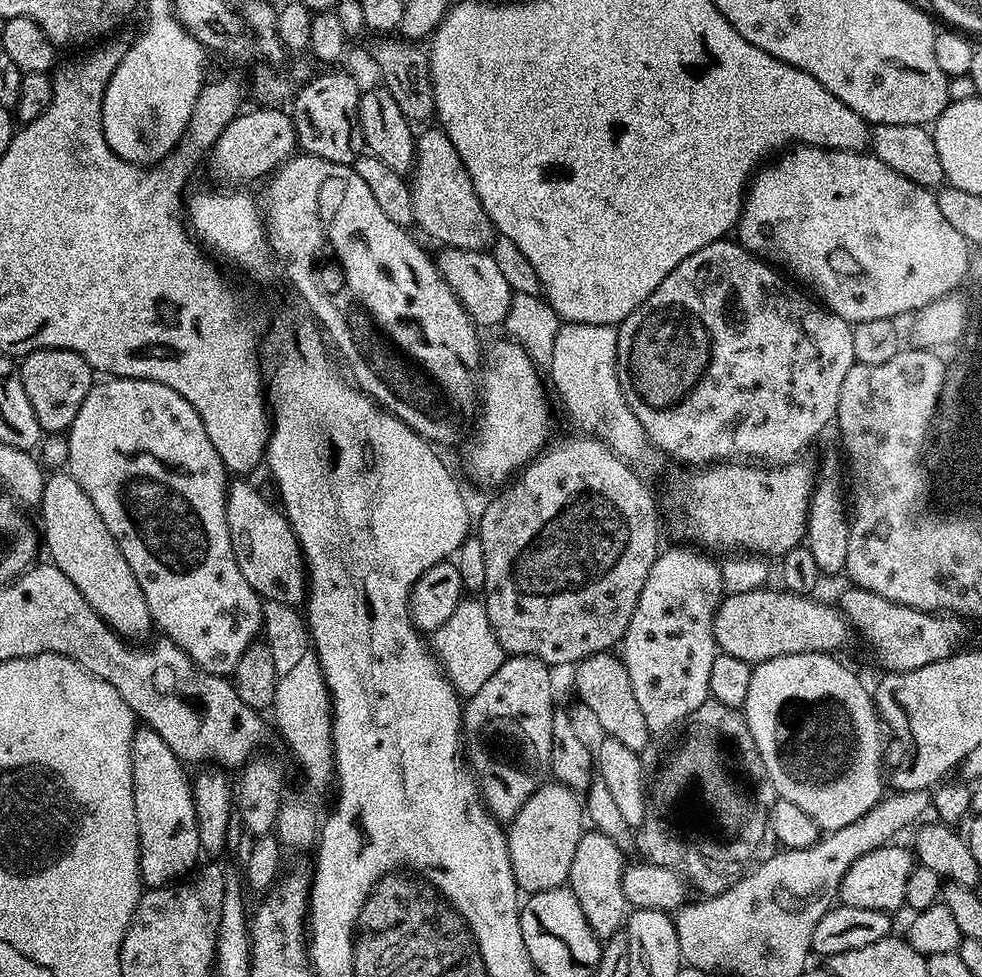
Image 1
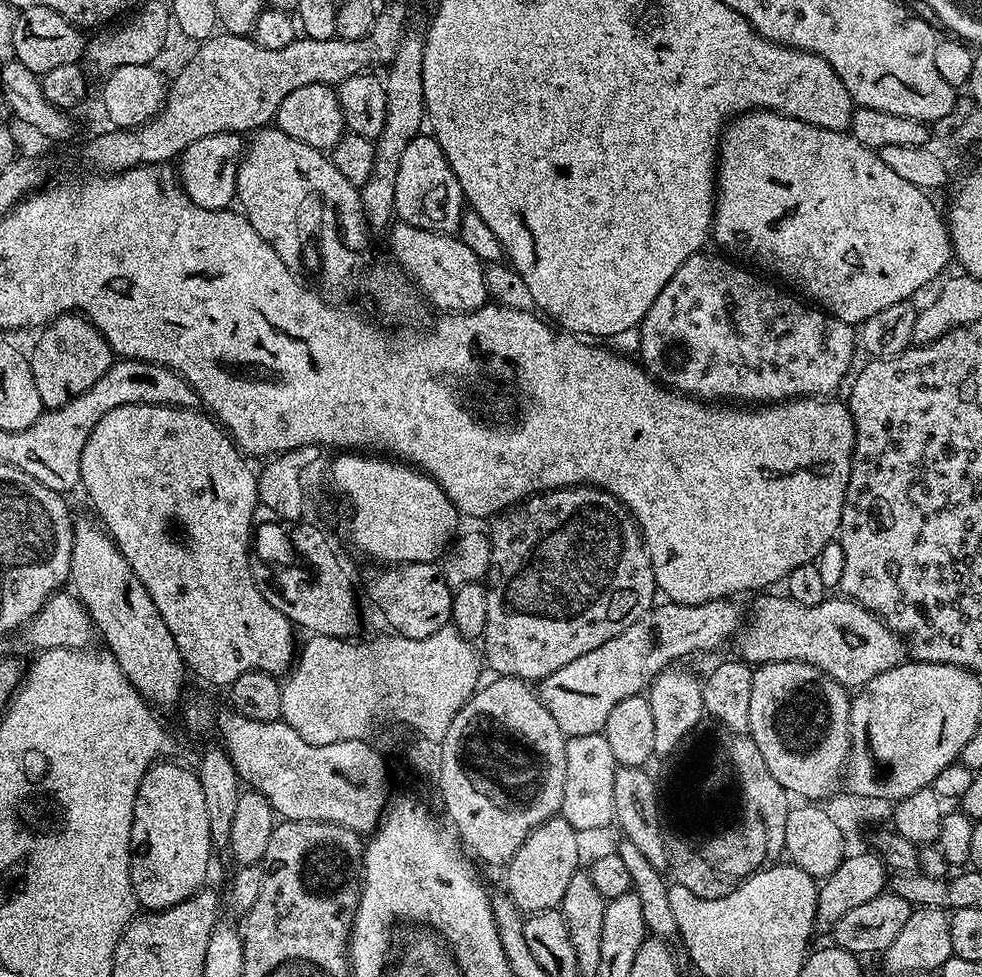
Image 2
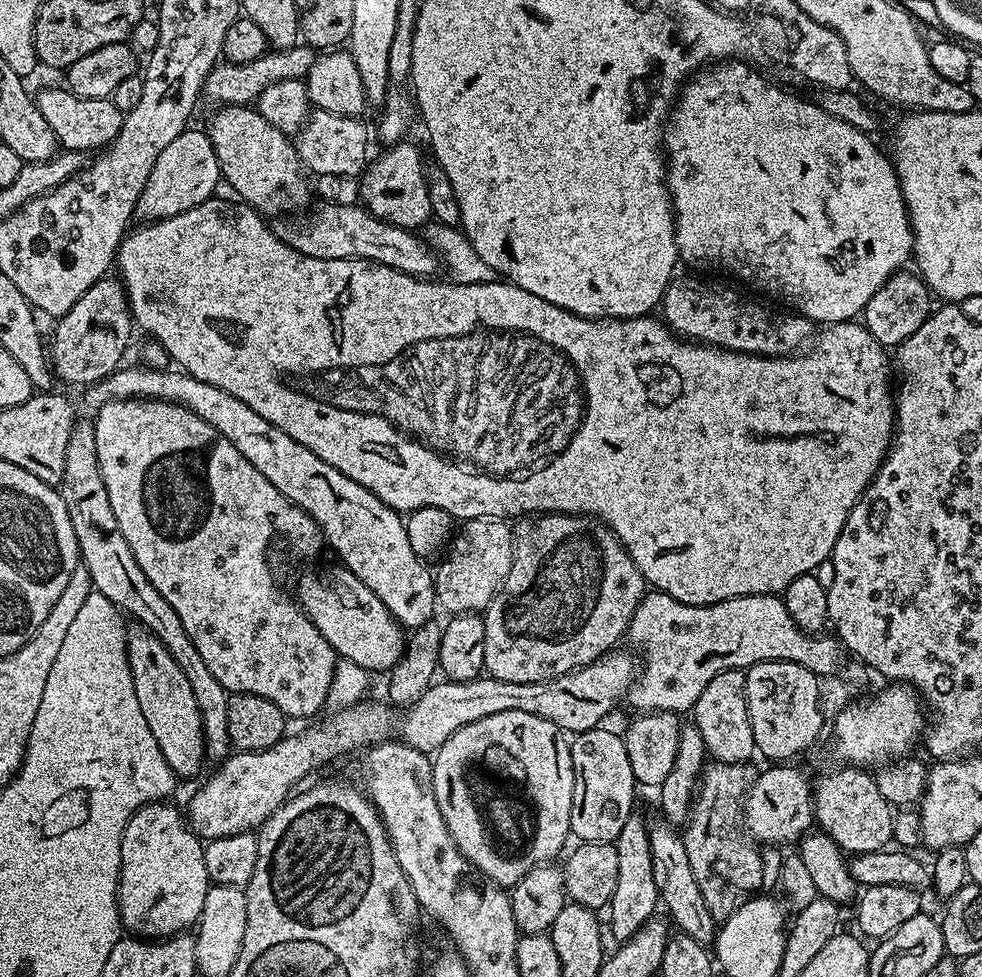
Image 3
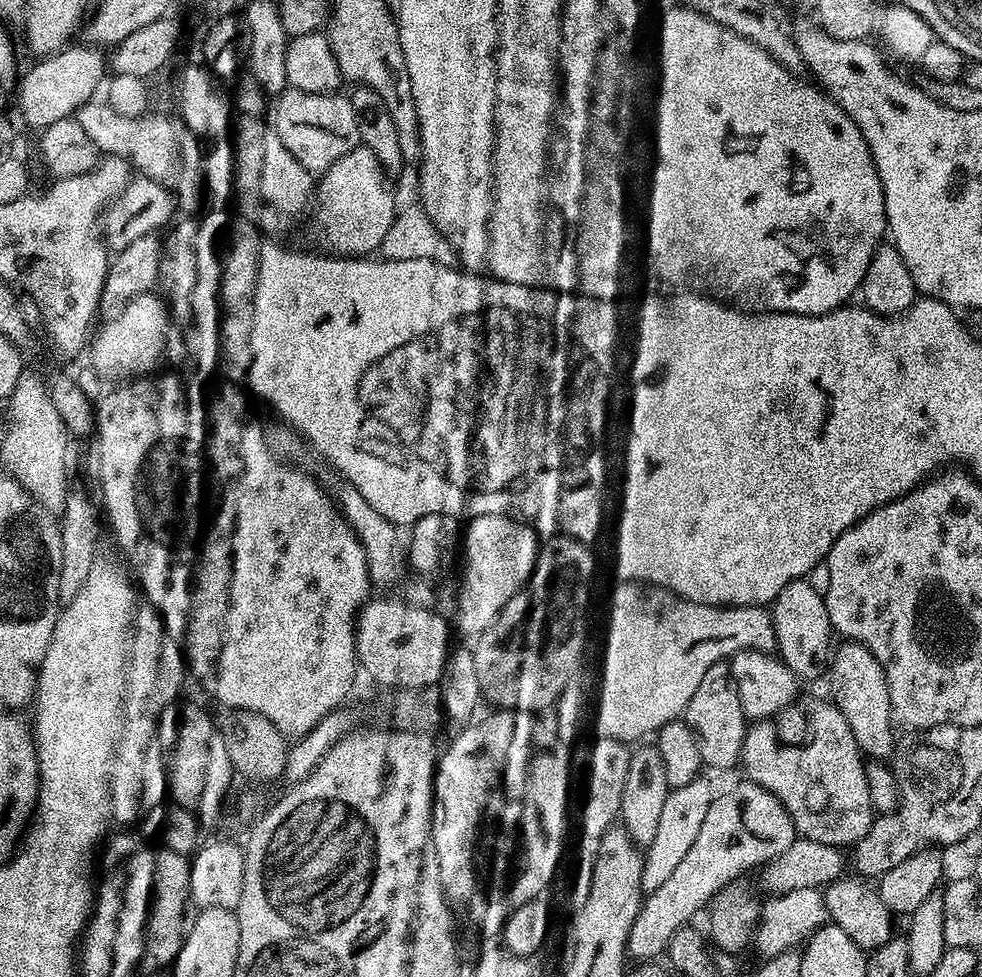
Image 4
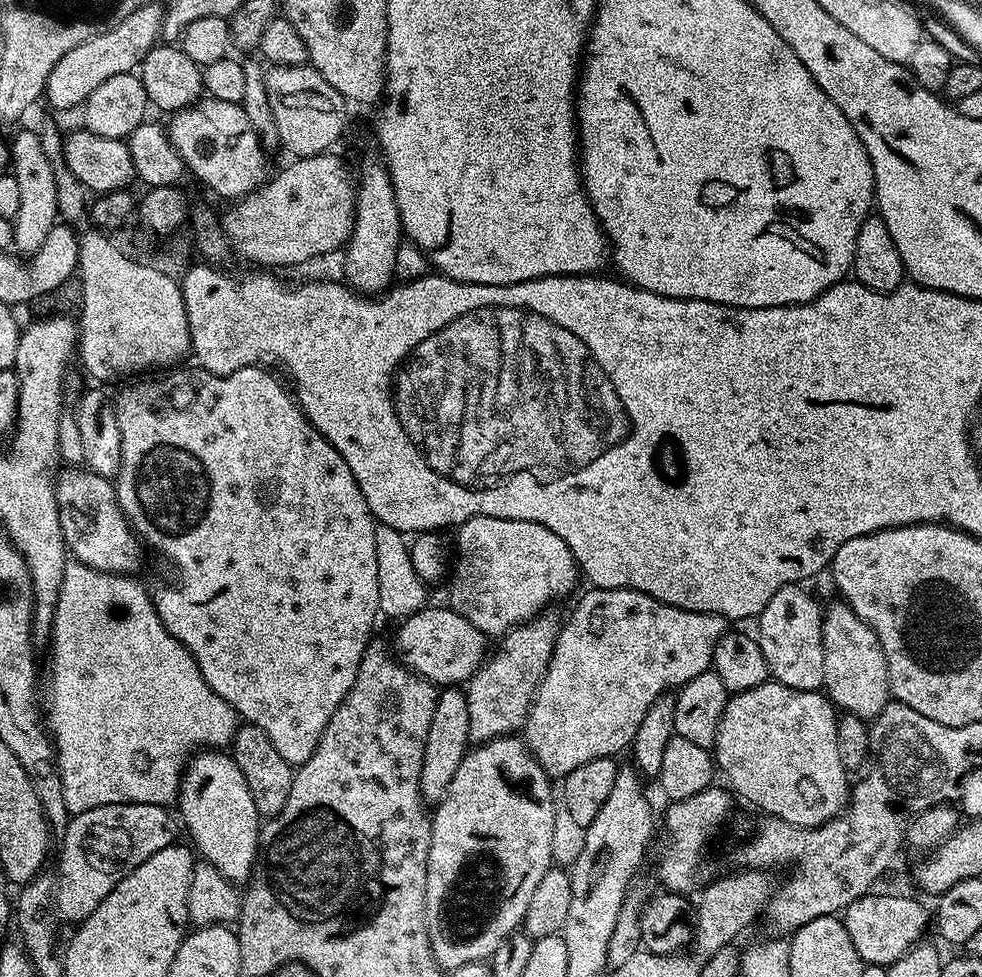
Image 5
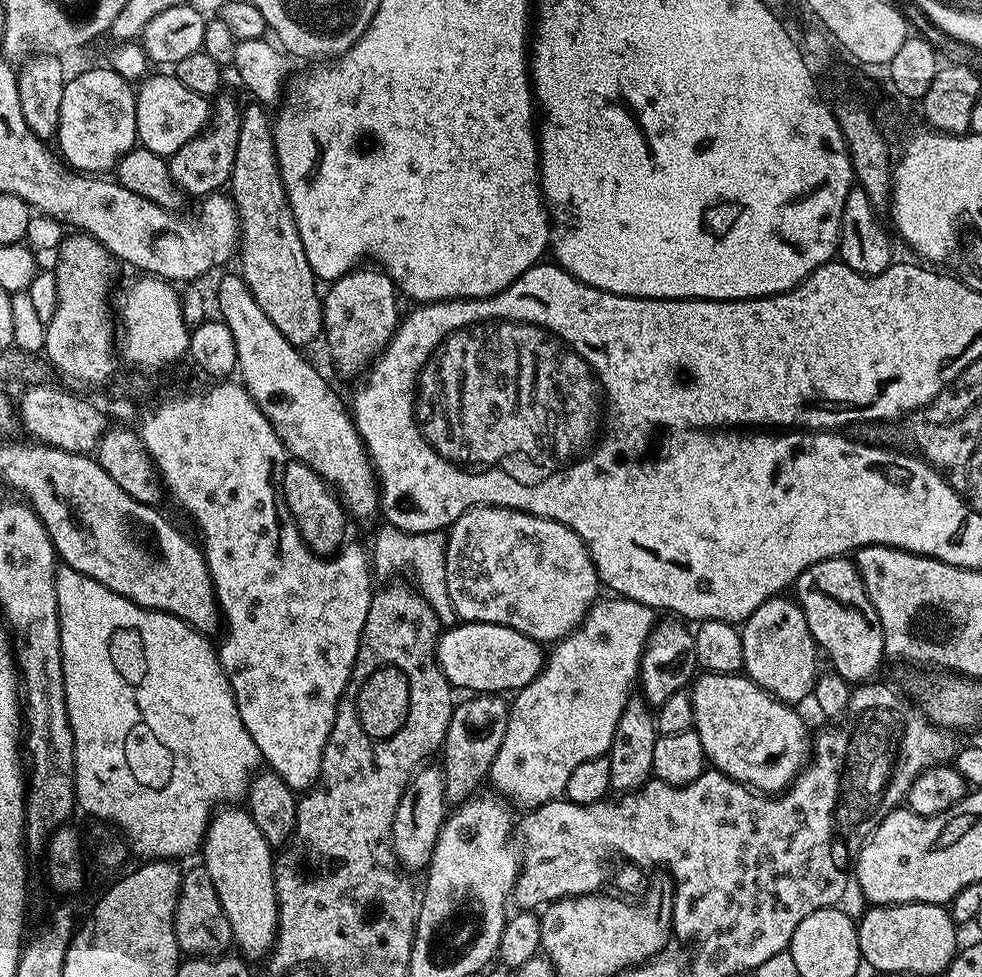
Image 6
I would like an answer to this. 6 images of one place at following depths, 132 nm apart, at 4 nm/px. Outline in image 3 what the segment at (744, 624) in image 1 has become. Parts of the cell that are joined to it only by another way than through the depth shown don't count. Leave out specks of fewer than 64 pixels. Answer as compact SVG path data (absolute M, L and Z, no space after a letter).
M613 650L599 656L593 664L587 664L572 672L555 676L553 680L542 682L502 682L493 676L481 674L466 682L445 679L444 684L433 683L416 703L403 713L404 722L400 726L400 732L404 735L401 736L403 743L409 744L411 748L417 748L419 752L432 754L453 734L462 730L462 726L470 726L470 722L478 722L478 718L490 718L490 714L506 714L506 710L522 710L522 714L534 714L538 718L546 718L546 722L554 722L568 734L599 728L607 721L604 719L615 710L616 703L627 697L629 688L638 679L637 661L635 664L626 653L620 651Z

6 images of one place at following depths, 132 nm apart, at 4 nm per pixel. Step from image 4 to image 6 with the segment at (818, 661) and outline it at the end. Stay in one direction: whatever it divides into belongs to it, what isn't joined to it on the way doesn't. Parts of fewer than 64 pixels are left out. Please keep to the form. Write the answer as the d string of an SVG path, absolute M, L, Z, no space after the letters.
M784 594L771 596L758 606L758 610L754 610L754 614L750 614L748 620L743 621L740 628L743 671L748 679L777 700L796 706L799 700L813 695L818 675L818 649L810 634L806 614L795 599L787 600L786 597Z

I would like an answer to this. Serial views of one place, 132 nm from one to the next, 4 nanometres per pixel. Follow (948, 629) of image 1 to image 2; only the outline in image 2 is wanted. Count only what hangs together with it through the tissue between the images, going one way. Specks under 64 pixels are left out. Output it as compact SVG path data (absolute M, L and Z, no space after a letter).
M760 594L738 633L739 659L759 666L774 662L798 662L814 666L849 690L859 690L870 678L905 663L906 644L870 610L847 598L825 598L818 606L802 606L786 594Z

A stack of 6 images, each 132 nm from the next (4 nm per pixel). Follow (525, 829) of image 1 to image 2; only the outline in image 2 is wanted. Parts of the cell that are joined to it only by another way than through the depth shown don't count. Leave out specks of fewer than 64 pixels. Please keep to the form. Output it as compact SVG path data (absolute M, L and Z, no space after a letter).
M553 818L539 824L522 842L520 849L512 855L506 865L508 871L508 888L506 894L515 902L521 913L551 912L559 909L562 894L570 886L570 878L581 867L580 840L577 830L563 818Z

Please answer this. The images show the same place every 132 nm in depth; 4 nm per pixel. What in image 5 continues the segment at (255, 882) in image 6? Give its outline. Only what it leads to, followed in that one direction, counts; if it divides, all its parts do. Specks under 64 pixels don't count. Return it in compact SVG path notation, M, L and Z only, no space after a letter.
M216 750L201 751L189 759L180 781L178 816L195 851L199 855L201 852L204 855L201 857L233 884L244 886L248 883L252 868L258 863L262 817L254 806L250 786L235 760L231 755L224 753L223 756L212 751Z

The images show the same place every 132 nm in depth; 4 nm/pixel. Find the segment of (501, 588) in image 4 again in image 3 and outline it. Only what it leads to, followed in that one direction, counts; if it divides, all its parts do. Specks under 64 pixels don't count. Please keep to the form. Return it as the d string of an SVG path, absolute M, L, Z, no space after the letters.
M481 518L466 520L459 525L443 553L444 561L434 568L436 603L443 611L445 608L445 613L483 613L503 586L510 574L514 547L513 529L504 524L507 523L500 518Z

